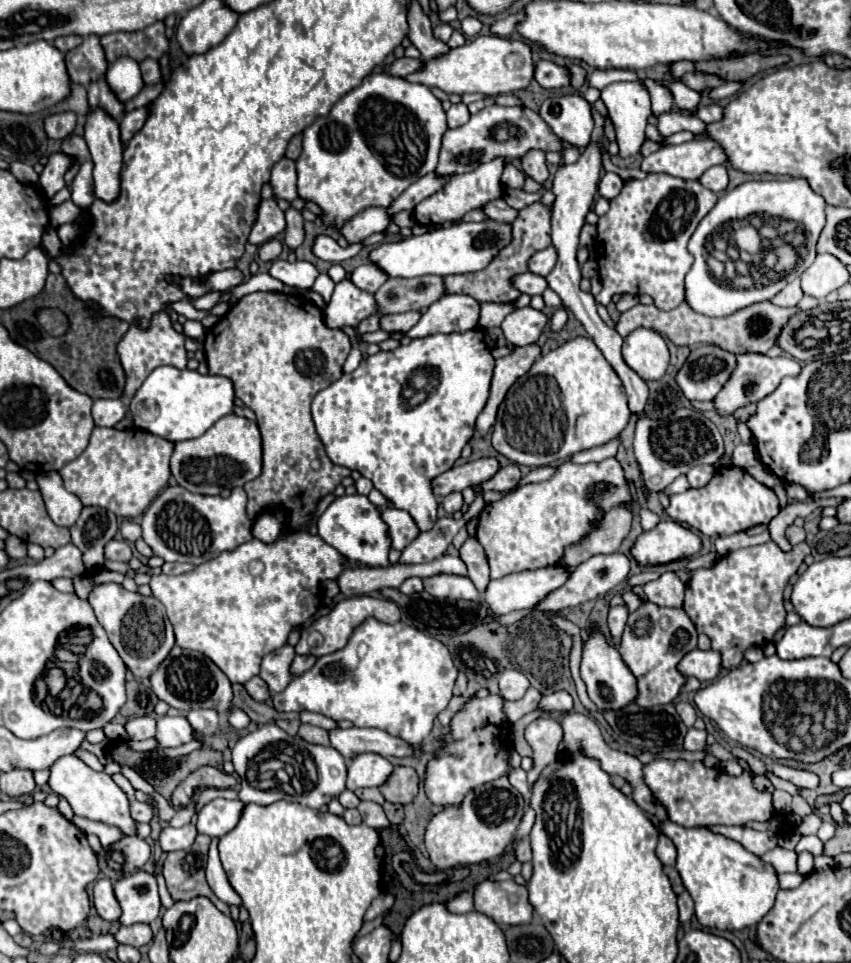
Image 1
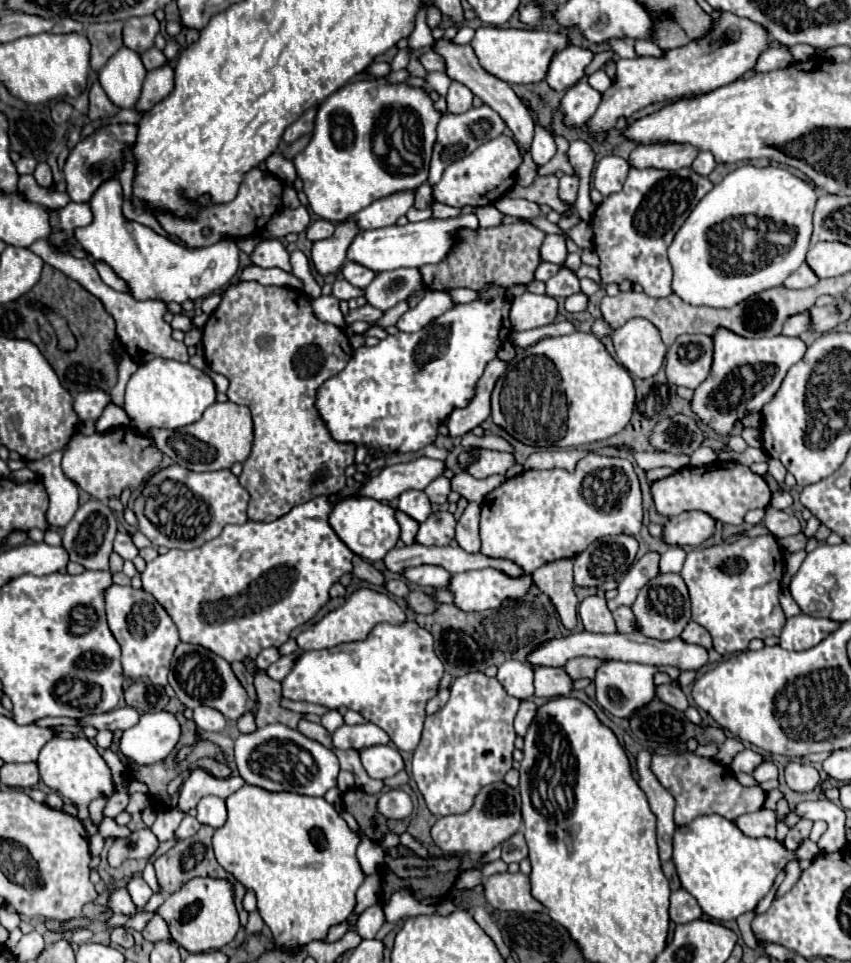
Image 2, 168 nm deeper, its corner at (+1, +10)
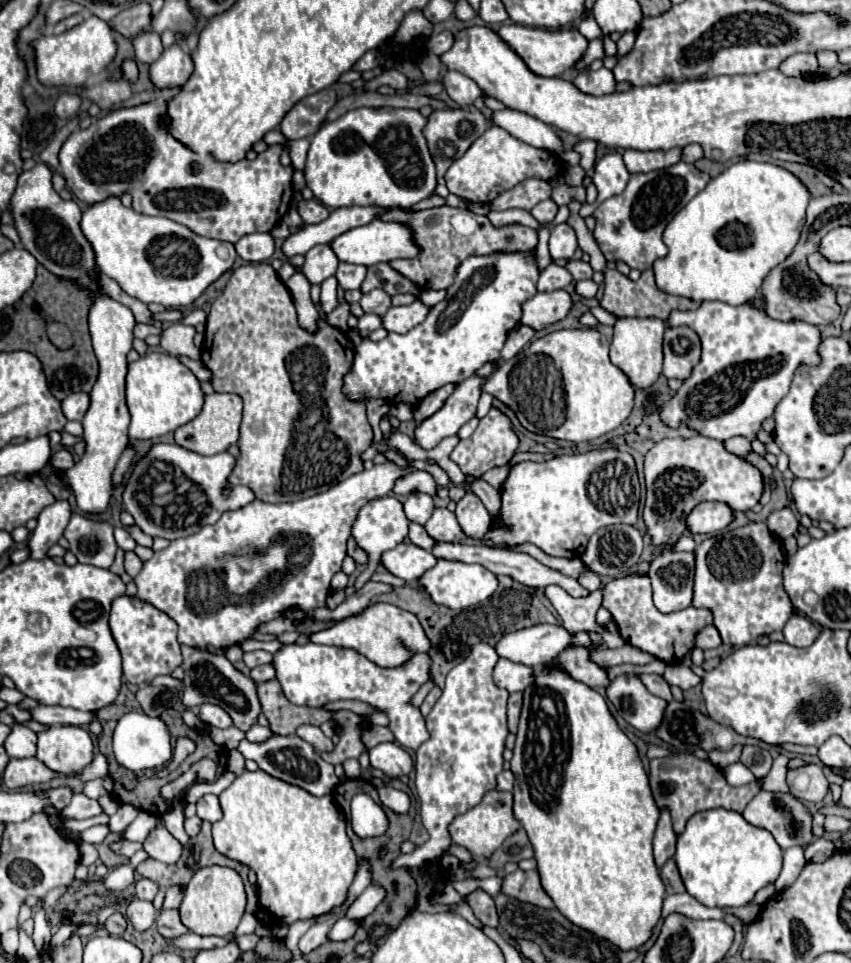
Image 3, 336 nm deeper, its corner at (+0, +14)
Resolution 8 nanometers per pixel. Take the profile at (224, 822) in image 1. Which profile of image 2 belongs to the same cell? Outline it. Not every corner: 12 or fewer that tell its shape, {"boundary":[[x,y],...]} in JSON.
{"boundary":[[203,796],[197,820],[221,828],[227,820],[223,798]]}

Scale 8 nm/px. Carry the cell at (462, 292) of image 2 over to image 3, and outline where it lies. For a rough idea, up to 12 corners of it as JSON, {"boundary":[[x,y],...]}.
{"boundary":[[424,290],[420,302],[426,306],[438,304],[446,290]]}

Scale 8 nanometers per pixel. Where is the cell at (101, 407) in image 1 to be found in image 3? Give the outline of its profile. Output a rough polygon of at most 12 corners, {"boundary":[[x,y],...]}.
{"boundary":[[76,392],[62,400],[68,420],[82,420],[90,396]]}

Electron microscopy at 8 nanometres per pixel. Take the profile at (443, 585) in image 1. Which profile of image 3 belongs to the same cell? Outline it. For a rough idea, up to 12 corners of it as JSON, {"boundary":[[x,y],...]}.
{"boundary":[[412,542],[384,552],[390,574],[412,584],[436,564]]}

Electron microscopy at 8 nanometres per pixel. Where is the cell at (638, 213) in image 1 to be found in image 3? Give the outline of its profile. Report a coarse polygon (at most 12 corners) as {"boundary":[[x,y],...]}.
{"boundary":[[694,164],[632,174],[596,210],[610,262],[652,268],[666,224],[710,176]]}

